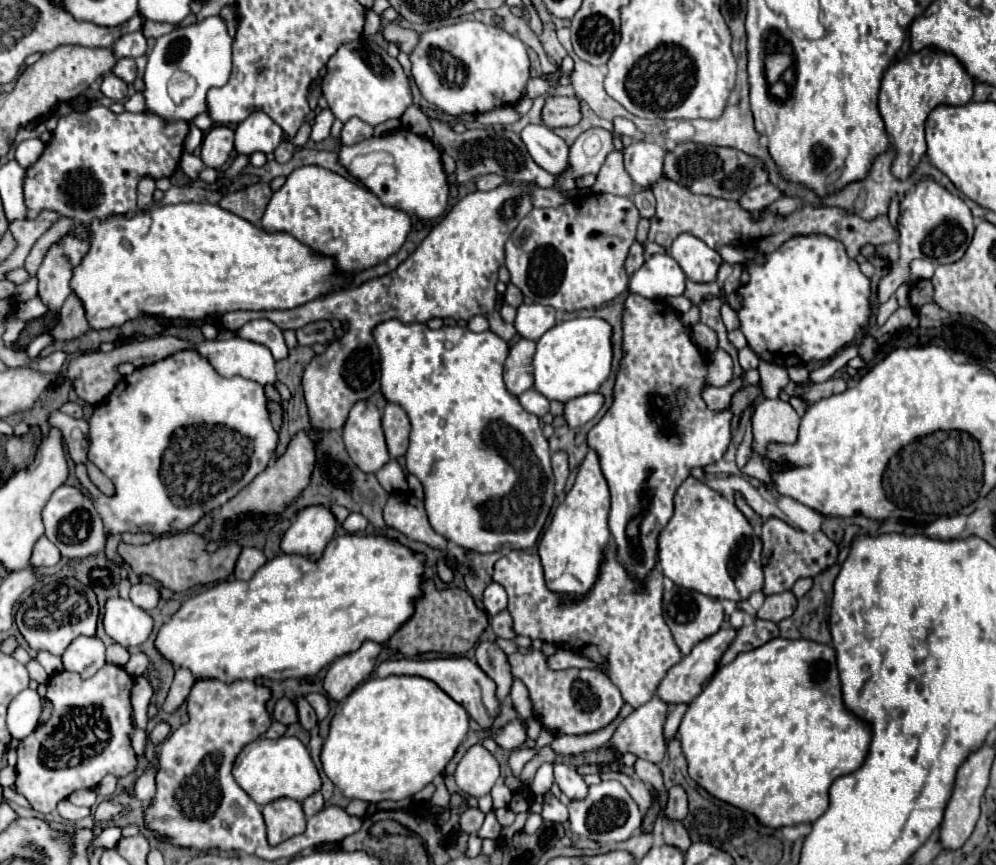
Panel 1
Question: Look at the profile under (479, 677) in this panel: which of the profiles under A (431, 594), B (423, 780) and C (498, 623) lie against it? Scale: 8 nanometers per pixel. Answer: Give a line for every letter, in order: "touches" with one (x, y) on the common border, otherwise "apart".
A: touches (457, 655)
B: touches (431, 681)
C: apart

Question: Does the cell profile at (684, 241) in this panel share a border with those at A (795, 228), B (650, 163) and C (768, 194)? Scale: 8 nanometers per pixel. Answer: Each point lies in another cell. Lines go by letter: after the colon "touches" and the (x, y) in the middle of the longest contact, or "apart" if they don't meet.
A: touches (695, 237)
B: apart
C: apart

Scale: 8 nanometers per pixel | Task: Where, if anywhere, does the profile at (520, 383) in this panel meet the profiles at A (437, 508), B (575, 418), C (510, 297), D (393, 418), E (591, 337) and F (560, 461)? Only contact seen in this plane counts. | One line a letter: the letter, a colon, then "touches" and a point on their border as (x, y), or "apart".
A: touches (503, 376)
B: apart
C: apart
D: apart
E: touches (531, 364)
F: apart

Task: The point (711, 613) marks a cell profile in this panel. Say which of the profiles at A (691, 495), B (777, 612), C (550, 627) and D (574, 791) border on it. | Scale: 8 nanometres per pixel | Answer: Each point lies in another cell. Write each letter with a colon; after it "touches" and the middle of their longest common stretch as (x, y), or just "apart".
A: touches (698, 591)
B: apart
C: touches (669, 627)
D: apart

